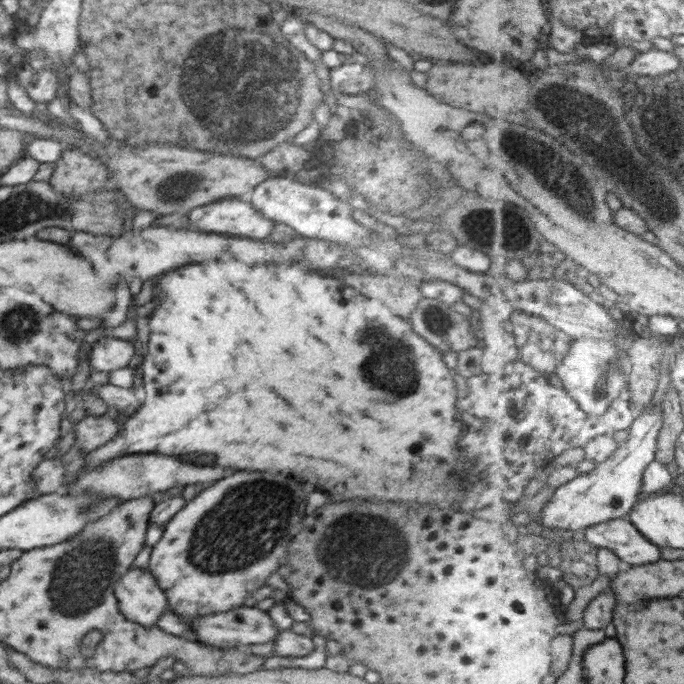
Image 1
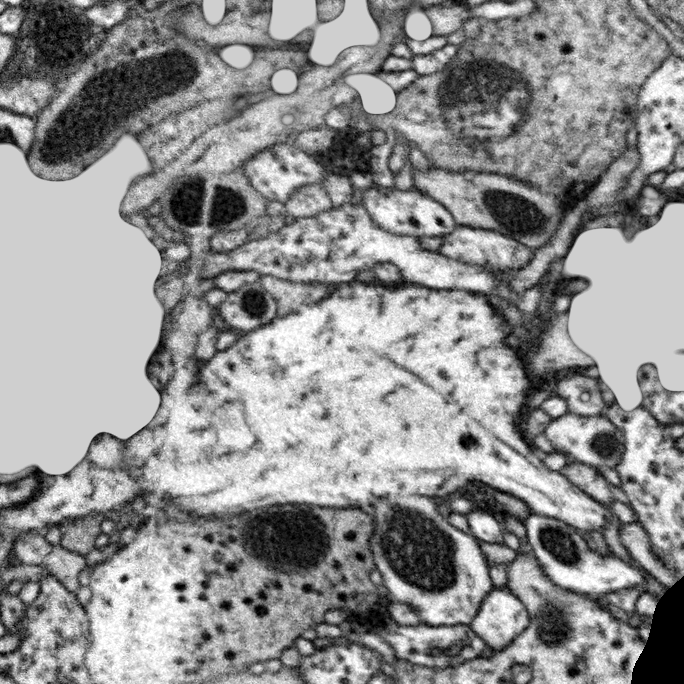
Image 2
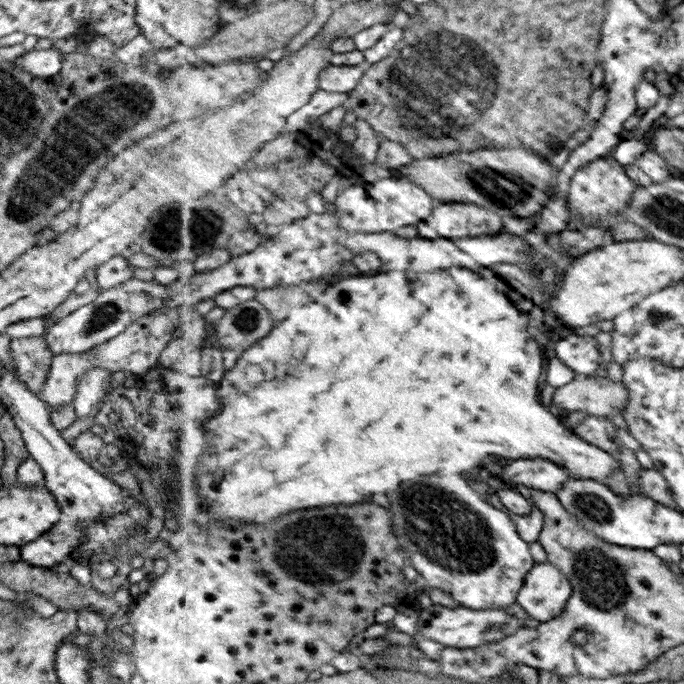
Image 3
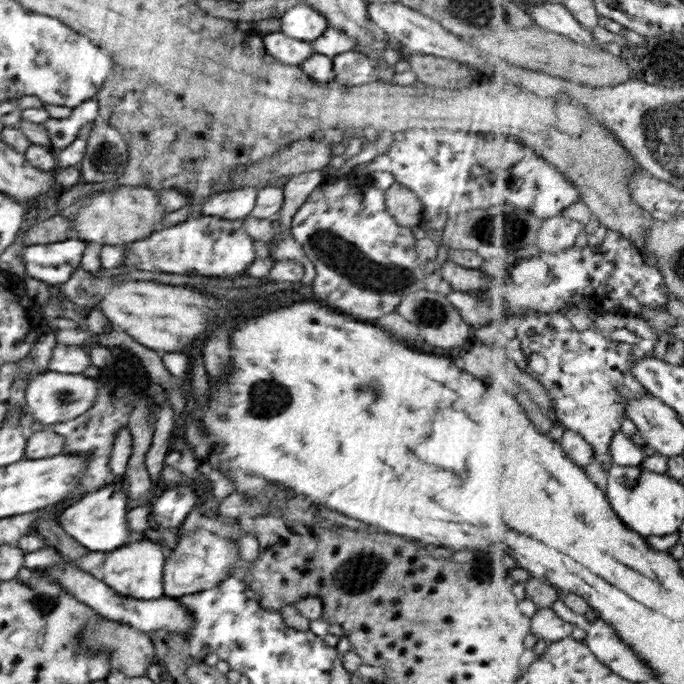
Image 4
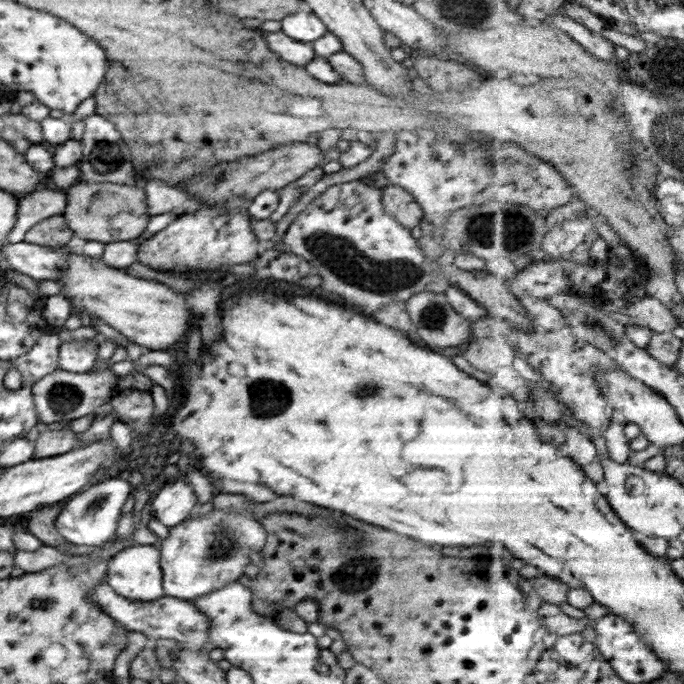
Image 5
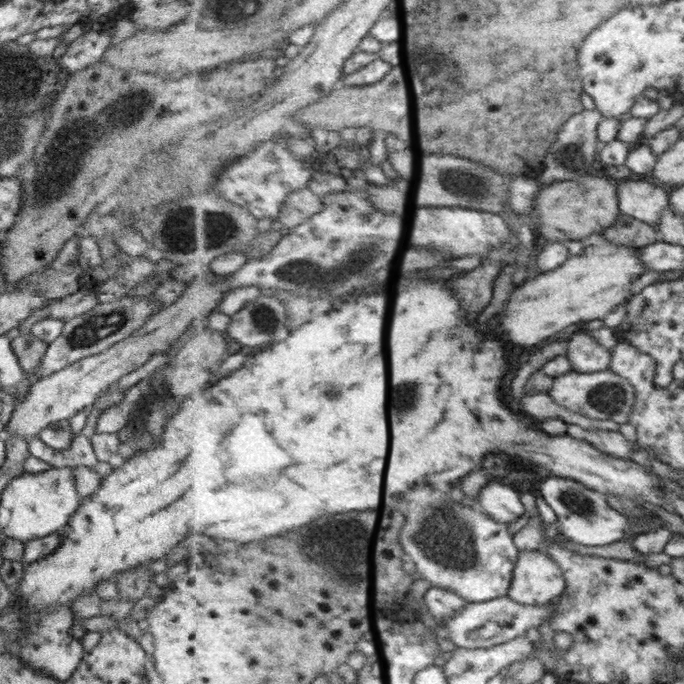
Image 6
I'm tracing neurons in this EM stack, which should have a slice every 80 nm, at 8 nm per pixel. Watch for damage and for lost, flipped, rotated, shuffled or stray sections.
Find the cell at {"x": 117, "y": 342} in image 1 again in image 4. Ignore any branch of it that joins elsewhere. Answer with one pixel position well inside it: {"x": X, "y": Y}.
{"x": 64, "y": 359}

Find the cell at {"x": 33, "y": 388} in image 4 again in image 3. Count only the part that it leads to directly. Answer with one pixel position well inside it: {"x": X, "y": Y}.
{"x": 598, "y": 396}

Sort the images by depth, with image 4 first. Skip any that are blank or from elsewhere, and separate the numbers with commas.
4, 5, 6, 2, 3, 1

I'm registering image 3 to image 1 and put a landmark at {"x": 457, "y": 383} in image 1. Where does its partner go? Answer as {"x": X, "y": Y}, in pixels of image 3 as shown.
{"x": 226, "y": 383}

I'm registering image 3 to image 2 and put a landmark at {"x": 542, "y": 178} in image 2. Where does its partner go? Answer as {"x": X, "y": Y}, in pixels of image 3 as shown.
{"x": 511, "y": 146}

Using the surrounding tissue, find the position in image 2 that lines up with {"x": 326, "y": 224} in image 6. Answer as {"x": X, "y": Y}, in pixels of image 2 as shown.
{"x": 329, "y": 220}

